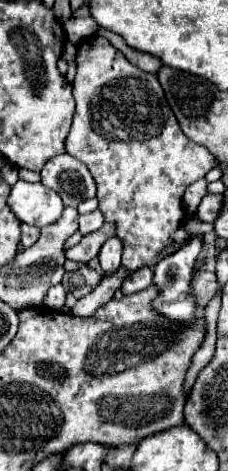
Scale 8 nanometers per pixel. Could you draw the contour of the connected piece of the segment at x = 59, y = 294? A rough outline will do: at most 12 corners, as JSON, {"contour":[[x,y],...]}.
{"contour":[[63,285],[49,287],[43,305],[59,311],[65,305]]}

